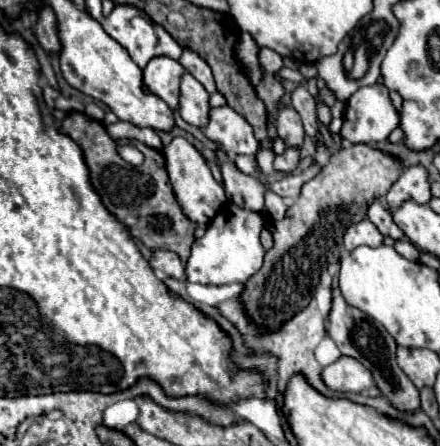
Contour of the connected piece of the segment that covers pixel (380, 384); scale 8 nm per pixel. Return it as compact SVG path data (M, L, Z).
M333 290L333 310L329 314L329 336L335 340L341 354L359 360L373 374L375 386L379 388L381 396L389 400L389 404L393 408L397 408L401 412L413 412L421 406L417 386L413 386L413 382L407 378L407 374L395 362L395 346L397 344L393 342L393 336L387 334L385 328L381 328L381 332L377 328L373 328L367 314L349 306L343 300L341 290Z

